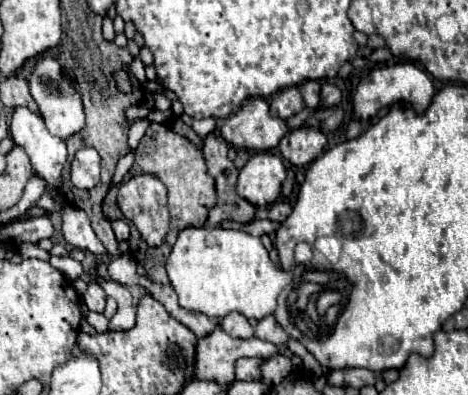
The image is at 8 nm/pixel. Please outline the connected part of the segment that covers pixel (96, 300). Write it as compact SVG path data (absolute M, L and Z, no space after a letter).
M89 283L85 295L83 295L83 301L85 305L89 307L89 311L97 311L97 313L103 313L105 309L105 291L97 285L97 283Z

